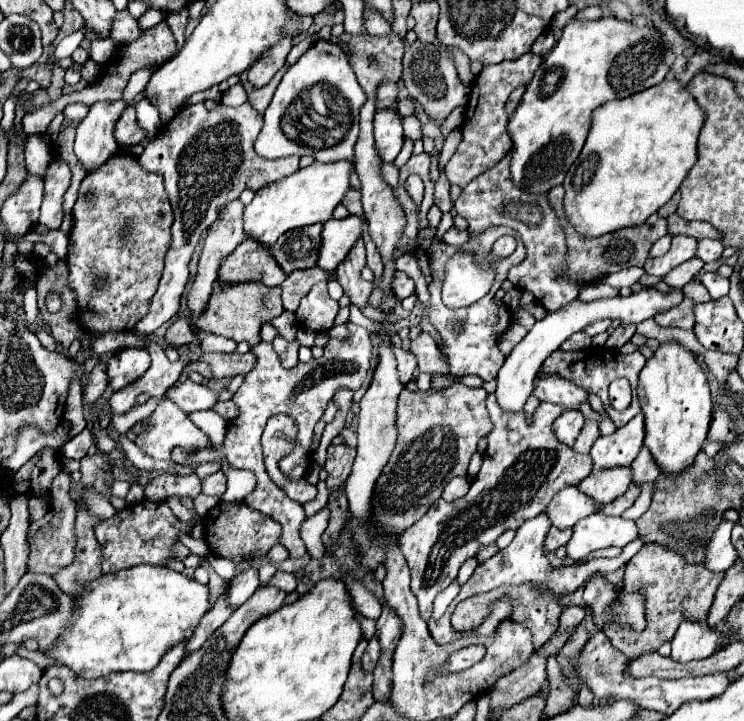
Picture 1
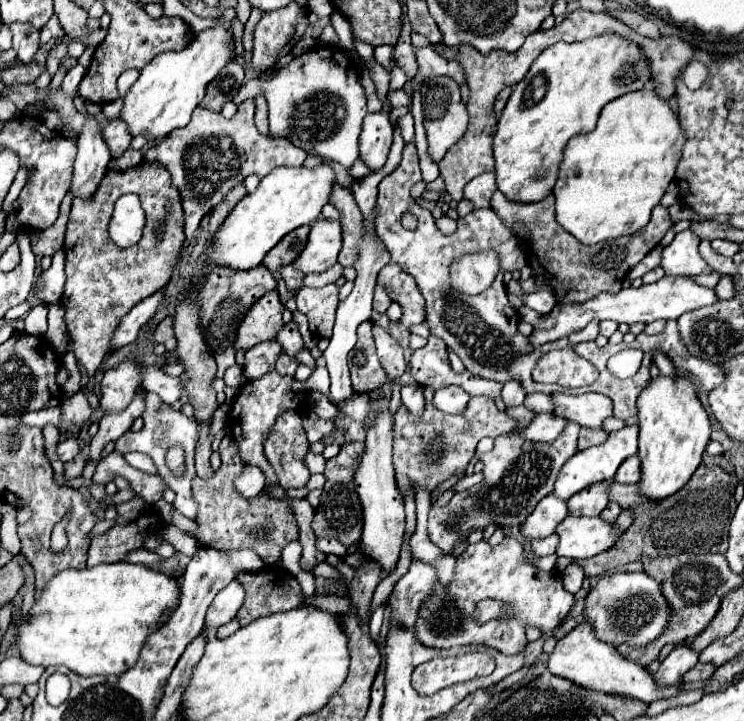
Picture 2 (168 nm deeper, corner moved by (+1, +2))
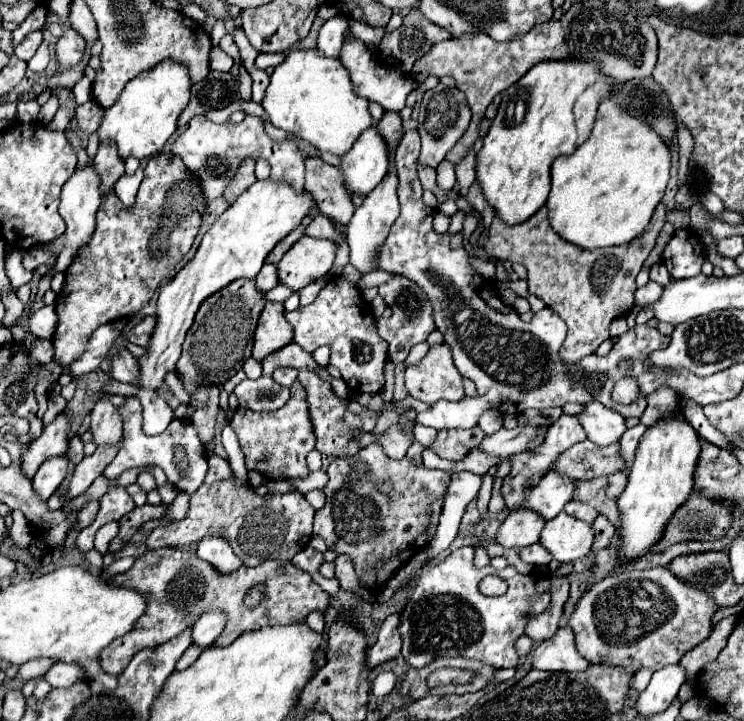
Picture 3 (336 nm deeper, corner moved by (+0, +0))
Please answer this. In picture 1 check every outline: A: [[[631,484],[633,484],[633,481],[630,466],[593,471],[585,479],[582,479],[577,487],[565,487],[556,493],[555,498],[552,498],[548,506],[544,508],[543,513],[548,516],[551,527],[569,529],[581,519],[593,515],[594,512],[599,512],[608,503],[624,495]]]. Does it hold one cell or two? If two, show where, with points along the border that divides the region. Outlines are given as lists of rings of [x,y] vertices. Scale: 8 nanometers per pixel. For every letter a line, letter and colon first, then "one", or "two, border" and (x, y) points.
A: two, border (576, 488), (591, 500), (597, 511)

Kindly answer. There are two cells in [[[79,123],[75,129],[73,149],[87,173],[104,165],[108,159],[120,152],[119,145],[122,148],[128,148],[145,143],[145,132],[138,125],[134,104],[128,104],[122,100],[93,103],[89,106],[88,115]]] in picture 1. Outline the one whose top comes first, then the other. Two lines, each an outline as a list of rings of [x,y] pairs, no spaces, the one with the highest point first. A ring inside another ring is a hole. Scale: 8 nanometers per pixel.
[[[122,100],[96,102],[89,106],[88,115],[79,122],[75,129],[73,149],[87,173],[104,165],[120,152],[114,129],[128,107],[129,104]]]
[[[129,104],[129,107],[123,111],[120,119],[116,122],[114,138],[122,148],[145,143],[145,132],[138,125],[134,104]]]

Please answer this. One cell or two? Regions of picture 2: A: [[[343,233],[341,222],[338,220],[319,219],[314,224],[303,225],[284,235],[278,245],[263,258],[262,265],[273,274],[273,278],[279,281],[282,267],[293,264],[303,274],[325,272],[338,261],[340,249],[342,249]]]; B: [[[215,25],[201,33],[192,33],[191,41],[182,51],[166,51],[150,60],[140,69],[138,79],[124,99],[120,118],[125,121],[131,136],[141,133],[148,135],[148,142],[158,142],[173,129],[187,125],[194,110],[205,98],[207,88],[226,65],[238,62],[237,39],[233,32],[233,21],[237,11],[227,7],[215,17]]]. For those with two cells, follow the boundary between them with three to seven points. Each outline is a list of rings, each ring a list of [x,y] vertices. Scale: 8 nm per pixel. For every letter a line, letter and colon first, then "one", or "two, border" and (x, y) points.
A: two, border (312, 224), (304, 247), (297, 258), (291, 263)
B: one

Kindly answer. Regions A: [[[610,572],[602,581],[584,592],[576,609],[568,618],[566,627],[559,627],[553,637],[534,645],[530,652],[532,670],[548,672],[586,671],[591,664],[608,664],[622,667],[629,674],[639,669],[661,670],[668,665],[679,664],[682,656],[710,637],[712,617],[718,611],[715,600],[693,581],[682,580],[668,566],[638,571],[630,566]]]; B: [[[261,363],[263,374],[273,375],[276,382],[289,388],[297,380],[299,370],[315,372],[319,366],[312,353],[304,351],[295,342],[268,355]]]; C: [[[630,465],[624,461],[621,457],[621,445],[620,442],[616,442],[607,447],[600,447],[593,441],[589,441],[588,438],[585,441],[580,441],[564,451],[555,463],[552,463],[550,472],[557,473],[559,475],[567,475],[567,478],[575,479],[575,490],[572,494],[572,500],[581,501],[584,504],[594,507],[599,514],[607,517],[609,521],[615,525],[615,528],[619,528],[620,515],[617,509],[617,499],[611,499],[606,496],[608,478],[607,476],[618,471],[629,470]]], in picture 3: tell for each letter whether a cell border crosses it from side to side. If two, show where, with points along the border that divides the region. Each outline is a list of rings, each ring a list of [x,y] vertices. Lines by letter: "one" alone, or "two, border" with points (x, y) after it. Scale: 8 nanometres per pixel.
A: two, border (568, 626), (572, 632), (575, 650), (590, 664)
B: two, border (298, 370), (291, 366), (283, 366), (278, 368), (273, 374)
C: two, border (606, 476), (590, 478), (575, 480)

